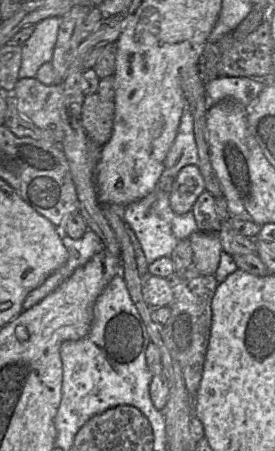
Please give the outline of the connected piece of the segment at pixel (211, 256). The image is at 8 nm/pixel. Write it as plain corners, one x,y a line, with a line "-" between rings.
197,231
189,239
195,268
203,275
215,275
223,251
218,233

